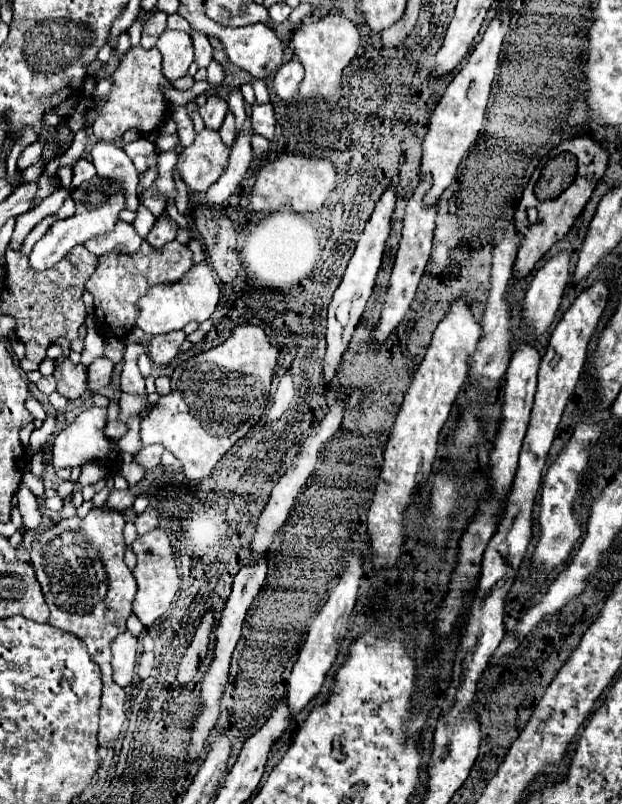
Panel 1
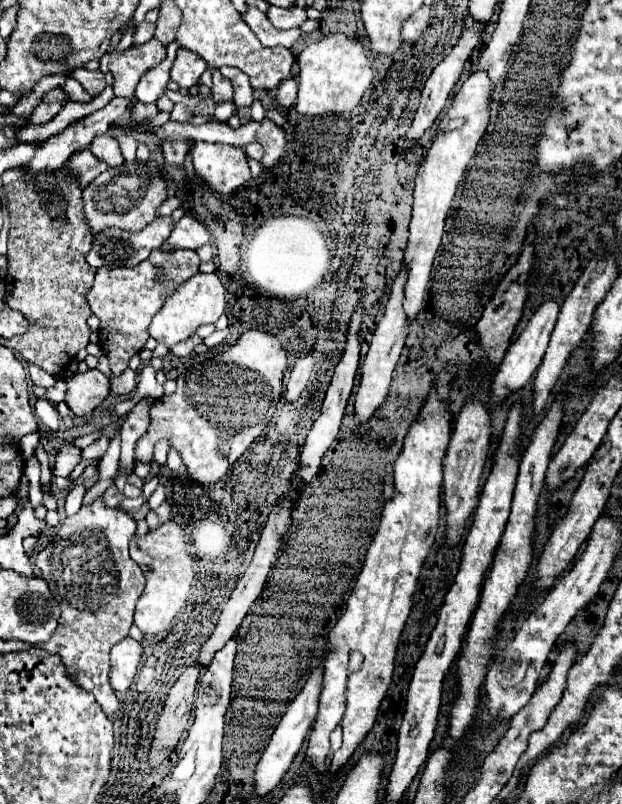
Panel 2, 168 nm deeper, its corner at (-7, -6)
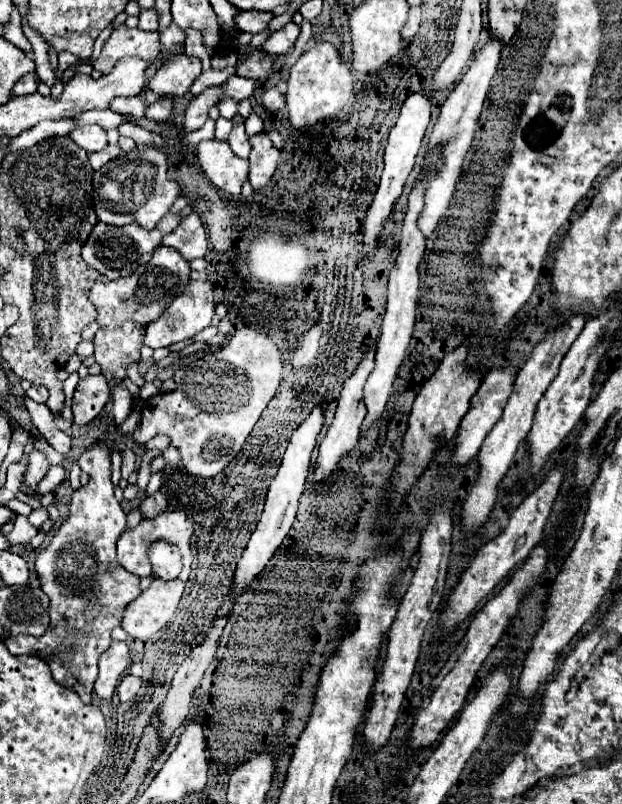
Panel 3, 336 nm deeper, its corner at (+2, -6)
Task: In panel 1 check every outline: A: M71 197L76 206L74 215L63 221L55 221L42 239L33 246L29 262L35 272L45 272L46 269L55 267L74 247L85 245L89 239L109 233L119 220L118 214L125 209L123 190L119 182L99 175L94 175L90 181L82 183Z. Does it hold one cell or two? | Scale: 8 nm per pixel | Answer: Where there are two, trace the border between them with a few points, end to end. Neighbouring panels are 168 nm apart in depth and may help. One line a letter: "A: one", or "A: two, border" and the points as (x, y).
A: one

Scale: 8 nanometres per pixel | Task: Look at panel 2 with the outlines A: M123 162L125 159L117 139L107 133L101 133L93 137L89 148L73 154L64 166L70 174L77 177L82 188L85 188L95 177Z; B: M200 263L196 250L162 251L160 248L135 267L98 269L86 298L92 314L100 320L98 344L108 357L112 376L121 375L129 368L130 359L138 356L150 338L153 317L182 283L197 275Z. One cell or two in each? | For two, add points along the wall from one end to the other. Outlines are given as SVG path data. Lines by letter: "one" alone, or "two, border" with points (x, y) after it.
A: two, border (87, 148), (99, 158), (110, 167)
B: one

